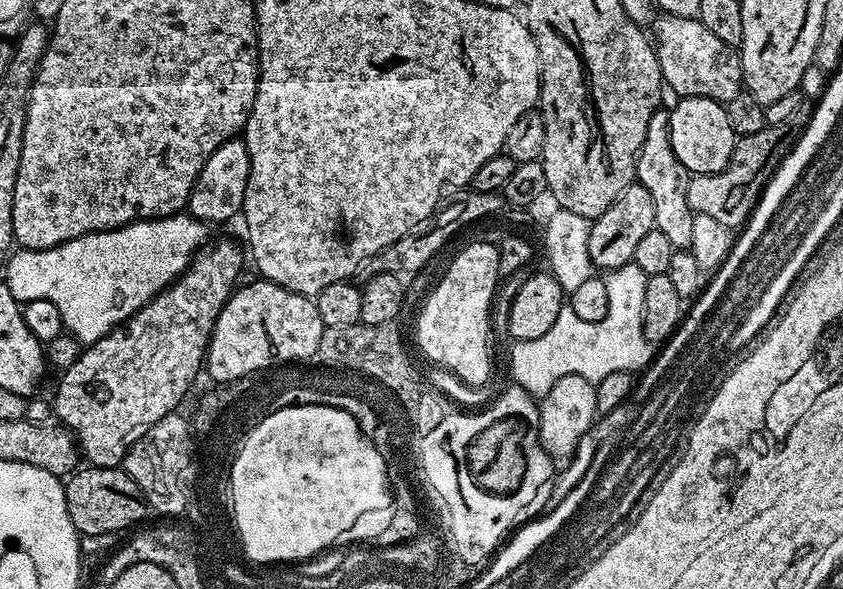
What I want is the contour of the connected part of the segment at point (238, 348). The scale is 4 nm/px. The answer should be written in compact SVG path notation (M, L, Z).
M256 278L253 284L248 284L245 288L237 287L224 304L212 331L212 339L208 342L206 363L211 367L213 376L228 379L261 364L267 364L271 356L283 365L287 365L290 360L311 361L318 350L318 342L322 342L324 330L324 323L316 309L315 299L286 290L282 286L272 284L269 280Z

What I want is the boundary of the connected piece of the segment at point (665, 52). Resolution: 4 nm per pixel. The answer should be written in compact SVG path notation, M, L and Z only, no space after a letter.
M660 14L655 17L654 47L656 57L660 63L660 72L664 75L664 83L670 89L673 88L677 97L697 96L698 98L710 98L717 100L722 105L727 105L742 92L742 73L740 71L740 53L731 44L724 44L722 38L717 38L712 31L702 26L699 18L678 17Z

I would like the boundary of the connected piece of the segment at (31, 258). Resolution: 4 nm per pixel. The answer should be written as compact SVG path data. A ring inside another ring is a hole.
M177 214L174 216L163 216L161 220L138 220L134 224L128 224L124 228L115 228L109 232L91 232L88 236L79 236L76 240L71 240L65 244L59 244L53 248L20 248L13 251L6 261L3 283L8 285L10 294L14 294L17 302L27 302L29 300L45 300L46 302L54 302L54 306L58 306L58 314L62 314L62 322L65 329L76 337L81 345L87 346L107 336L113 328L123 325L124 321L130 319L138 309L147 304L156 293L161 292L163 288L169 287L177 276L181 276L187 268L193 256L196 255L197 248L205 243L204 237L206 231L205 225L201 221L195 220L193 216L187 214Z

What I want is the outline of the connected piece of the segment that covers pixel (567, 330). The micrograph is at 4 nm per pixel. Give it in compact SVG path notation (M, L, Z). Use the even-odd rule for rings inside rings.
M630 263L611 269L605 275L604 281L610 299L607 314L600 322L585 322L571 310L565 310L558 314L553 326L550 326L550 330L542 338L518 340L511 345L513 348L510 352L510 372L515 385L527 390L534 398L543 398L550 387L562 377L584 377L587 381L596 383L612 373L641 371L652 362L654 346L646 338L642 326L642 309L648 276L644 271L638 270L636 264Z

